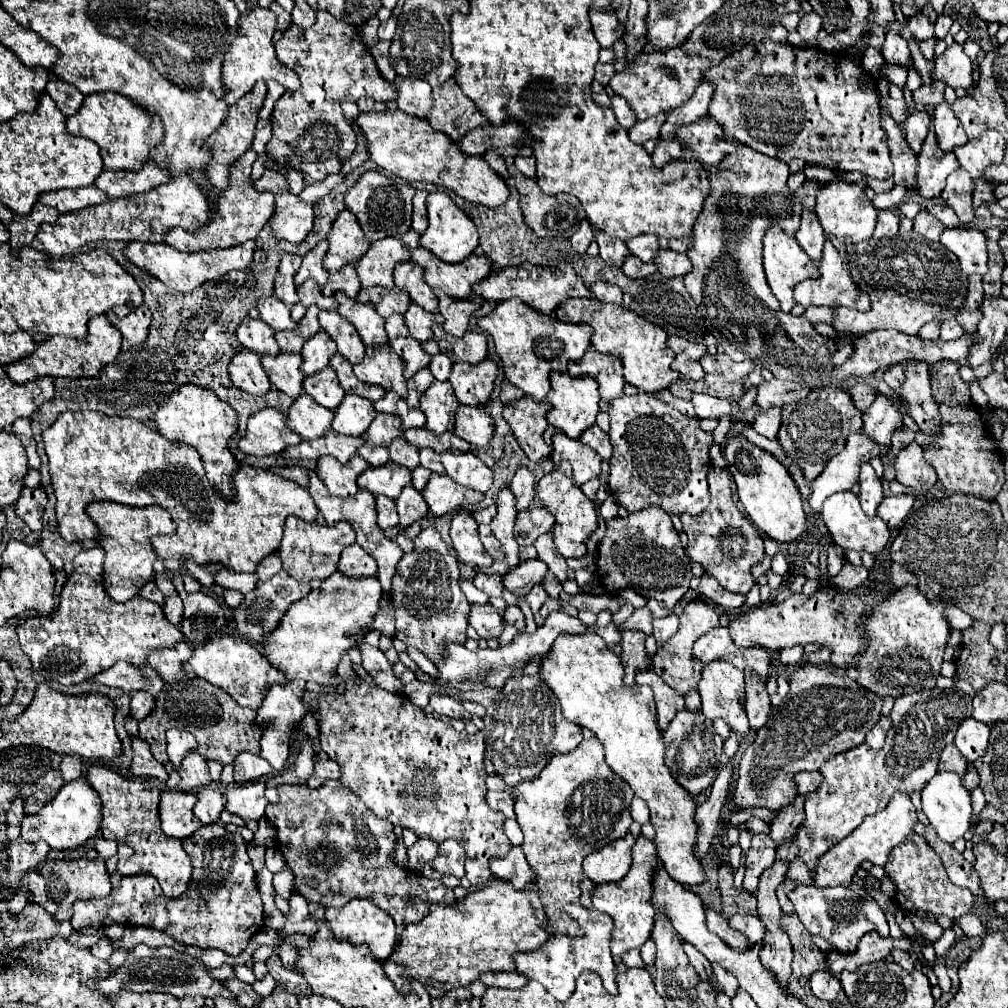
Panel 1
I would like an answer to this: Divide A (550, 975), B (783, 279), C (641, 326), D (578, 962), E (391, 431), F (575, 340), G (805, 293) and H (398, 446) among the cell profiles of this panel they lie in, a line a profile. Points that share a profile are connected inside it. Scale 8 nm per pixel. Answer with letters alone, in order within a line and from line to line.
A D
B
C
E
F
G
H

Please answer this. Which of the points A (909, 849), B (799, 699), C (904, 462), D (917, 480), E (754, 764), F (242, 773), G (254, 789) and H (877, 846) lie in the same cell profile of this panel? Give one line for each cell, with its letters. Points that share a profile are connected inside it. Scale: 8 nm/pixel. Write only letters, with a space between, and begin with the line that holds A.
A
B E
C D
F
G
H

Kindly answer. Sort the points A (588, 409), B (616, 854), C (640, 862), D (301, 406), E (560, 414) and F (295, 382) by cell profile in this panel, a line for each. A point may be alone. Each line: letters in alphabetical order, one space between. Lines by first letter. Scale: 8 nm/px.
A E
B
C
D
F

